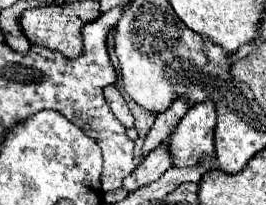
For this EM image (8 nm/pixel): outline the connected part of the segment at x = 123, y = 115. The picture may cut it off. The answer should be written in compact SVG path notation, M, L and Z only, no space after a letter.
M106 86L104 98L106 98L106 102L108 102L112 114L122 122L122 126L124 126L124 128L132 128L132 126L134 126L134 116L132 116L132 112L130 112L130 108L126 106L126 102L124 102L120 90L118 90L116 86Z

